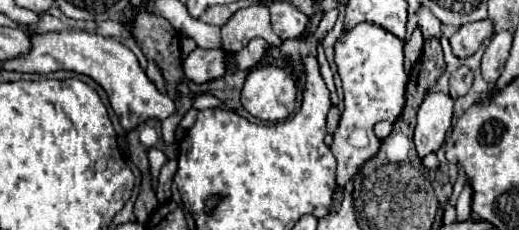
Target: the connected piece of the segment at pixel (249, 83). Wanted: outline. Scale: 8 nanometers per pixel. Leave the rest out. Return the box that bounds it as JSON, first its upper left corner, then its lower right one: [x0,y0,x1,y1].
[241,61,297,121]

